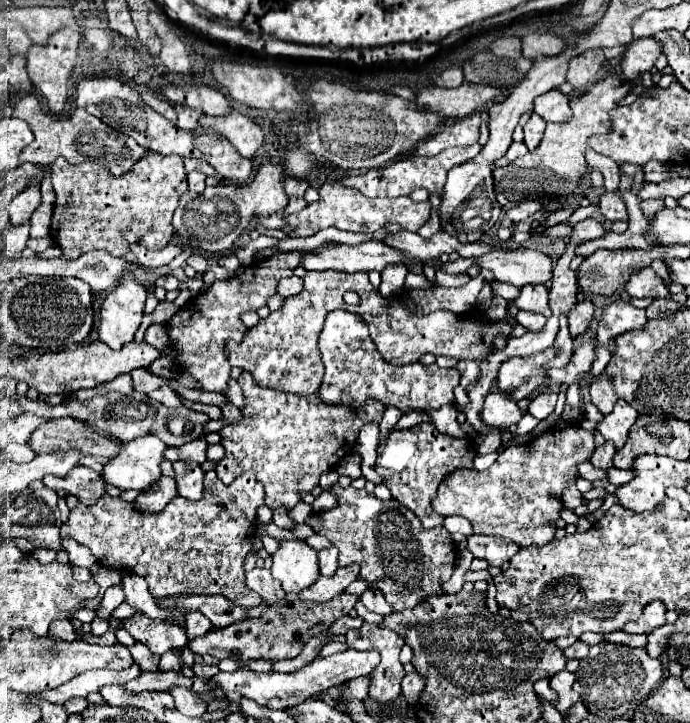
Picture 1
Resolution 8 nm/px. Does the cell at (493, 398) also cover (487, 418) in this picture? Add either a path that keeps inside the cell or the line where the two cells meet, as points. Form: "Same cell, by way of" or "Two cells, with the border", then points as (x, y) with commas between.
Same cell, by way of (496, 411)

